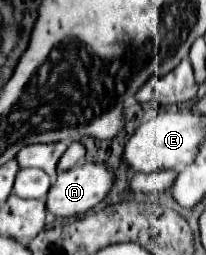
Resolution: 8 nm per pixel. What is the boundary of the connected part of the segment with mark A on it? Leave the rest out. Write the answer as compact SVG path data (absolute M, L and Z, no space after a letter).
M76 165L58 173L46 195L46 211L56 217L74 217L98 205L112 185L112 173L104 165Z

